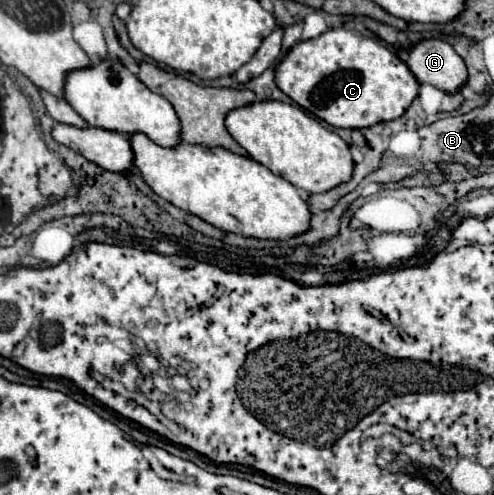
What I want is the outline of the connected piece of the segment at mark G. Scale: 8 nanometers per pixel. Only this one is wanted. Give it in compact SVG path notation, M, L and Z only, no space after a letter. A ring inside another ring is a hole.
M426 39L426 41L420 41L418 45L414 45L410 51L410 57L408 57L408 67L420 83L428 83L446 93L456 93L468 81L466 63L452 49L452 45L448 45L446 41L440 41L440 39Z

